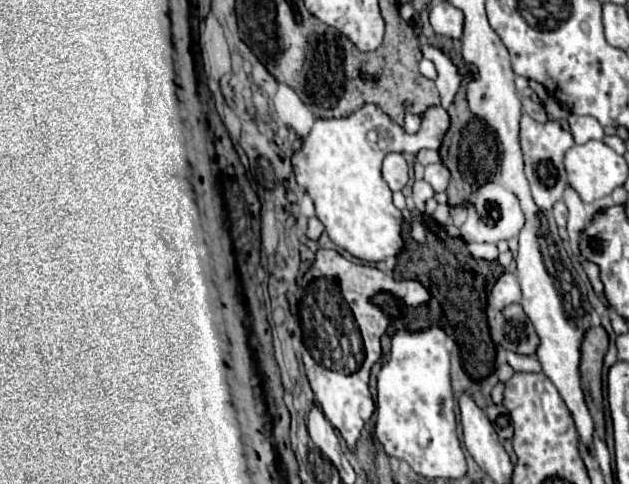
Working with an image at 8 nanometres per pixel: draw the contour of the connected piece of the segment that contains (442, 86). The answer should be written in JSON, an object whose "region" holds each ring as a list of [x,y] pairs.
{"region":[[[426,44],[422,48],[422,52],[424,52],[424,58],[432,60],[434,66],[436,66],[438,76],[436,76],[434,82],[436,82],[436,88],[440,92],[442,106],[448,108],[452,104],[452,100],[454,100],[454,96],[456,96],[462,80],[470,78],[472,72],[460,72],[460,68],[442,50],[438,50],[438,48],[430,46],[430,44]]]}

